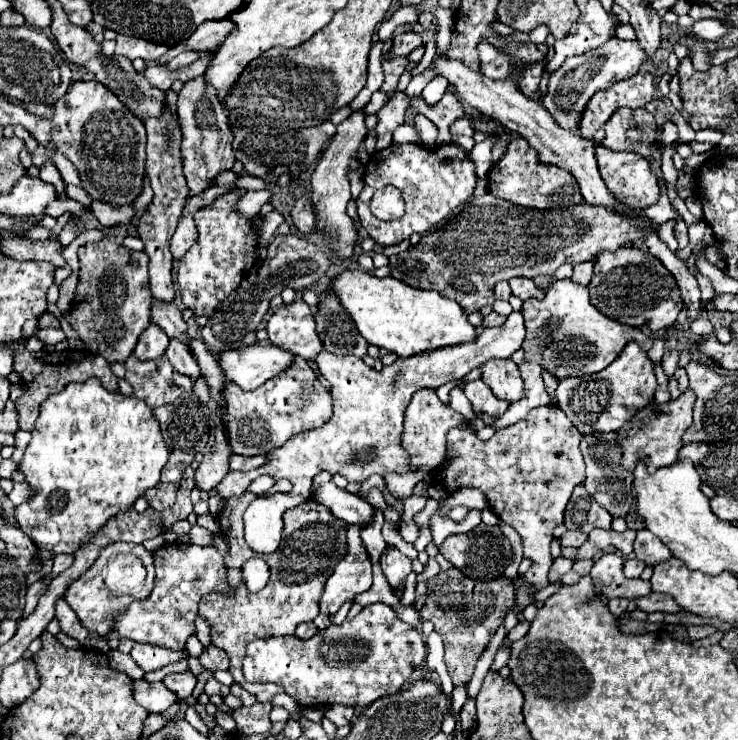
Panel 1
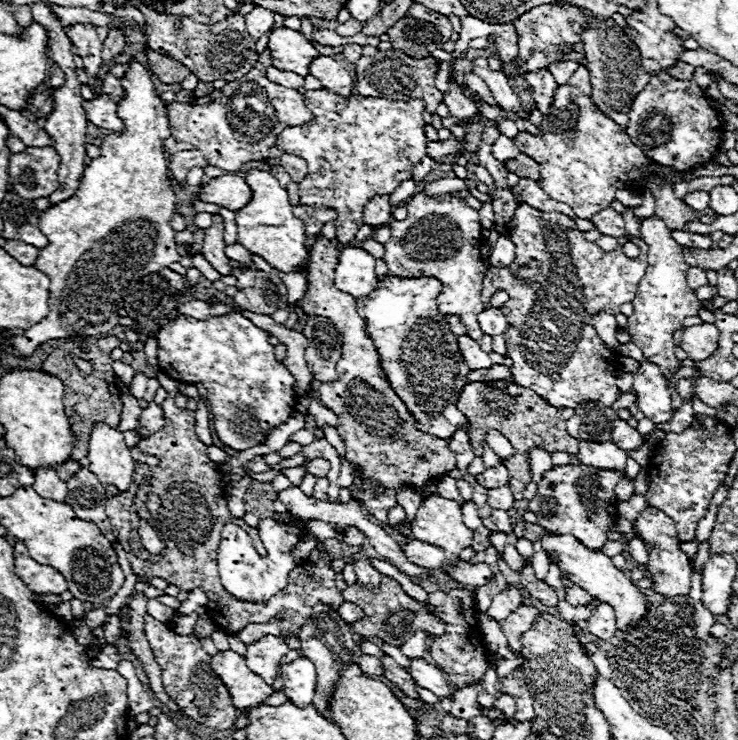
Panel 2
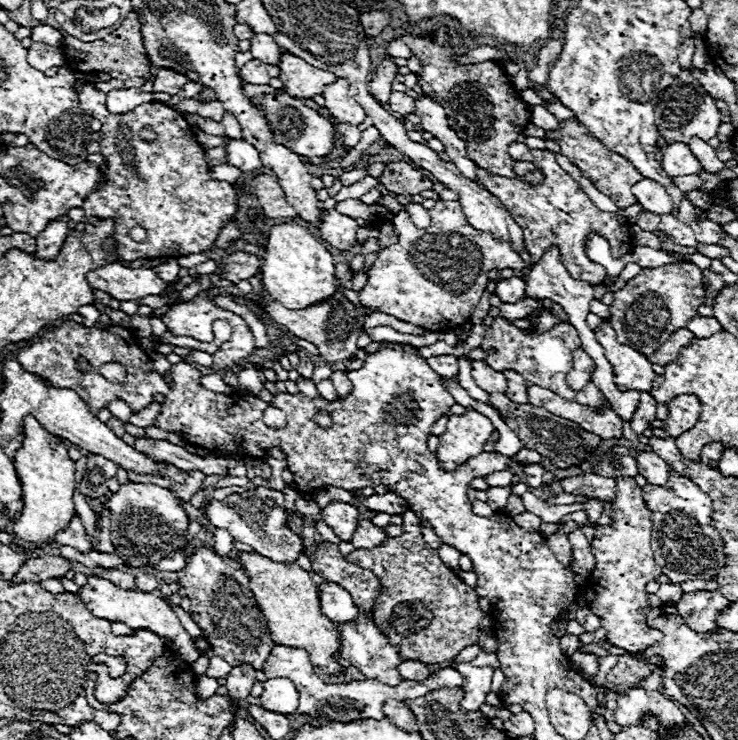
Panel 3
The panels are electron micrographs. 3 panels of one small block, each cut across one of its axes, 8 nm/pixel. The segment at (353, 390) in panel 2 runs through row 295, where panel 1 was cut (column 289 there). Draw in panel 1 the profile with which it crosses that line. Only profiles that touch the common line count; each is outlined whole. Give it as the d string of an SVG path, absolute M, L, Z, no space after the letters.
M300 298L288 306L280 306L270 316L266 330L272 344L284 346L304 360L314 360L324 350L316 332L312 310Z

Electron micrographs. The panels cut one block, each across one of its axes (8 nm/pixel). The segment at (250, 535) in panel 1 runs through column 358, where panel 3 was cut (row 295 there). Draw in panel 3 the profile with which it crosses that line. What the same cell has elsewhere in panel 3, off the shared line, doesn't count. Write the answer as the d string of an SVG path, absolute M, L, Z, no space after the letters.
M438 200L436 206L430 210L432 222L428 228L416 228L406 212L398 212L394 216L394 226L398 230L398 242L380 250L378 260L368 270L368 282L362 292L358 292L358 298L362 306L390 314L402 322L410 322L414 326L420 326L430 332L454 332L462 324L468 322L472 310L478 306L482 292L488 284L488 272L490 270L504 270L504 268L516 268L520 256L510 248L506 242L494 240L486 232L474 230L458 202L442 202Z

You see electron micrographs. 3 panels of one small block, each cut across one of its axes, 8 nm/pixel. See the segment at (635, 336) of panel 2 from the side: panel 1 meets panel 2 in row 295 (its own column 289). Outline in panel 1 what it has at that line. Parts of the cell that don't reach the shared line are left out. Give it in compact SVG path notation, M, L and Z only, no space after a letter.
M372 604L362 608L354 620L344 620L340 626L332 624L308 640L278 636L250 642L244 658L244 678L248 682L280 684L300 706L370 706L378 698L402 692L424 656L422 634L402 622L390 606Z

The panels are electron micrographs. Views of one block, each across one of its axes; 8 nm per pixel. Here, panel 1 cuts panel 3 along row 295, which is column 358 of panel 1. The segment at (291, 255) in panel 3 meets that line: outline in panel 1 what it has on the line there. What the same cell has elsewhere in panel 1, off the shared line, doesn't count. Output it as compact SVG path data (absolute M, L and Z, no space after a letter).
M344 270L330 280L330 294L338 298L368 344L396 352L402 358L476 338L474 326L468 324L464 310L456 306L456 302L444 298L436 290L408 288L392 276L376 278L364 270Z

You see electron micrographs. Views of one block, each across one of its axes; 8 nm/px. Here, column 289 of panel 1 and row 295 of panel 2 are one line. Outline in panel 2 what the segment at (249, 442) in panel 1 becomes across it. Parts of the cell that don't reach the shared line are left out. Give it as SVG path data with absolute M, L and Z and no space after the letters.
M382 276L378 284L380 286L370 296L356 302L356 308L366 320L366 330L380 352L380 362L390 386L410 408L420 430L448 438L466 422L466 416L456 408L456 402L458 392L462 392L468 382L466 374L470 370L462 360L456 336L450 332L446 316L442 316L436 306L442 284L434 276Z

